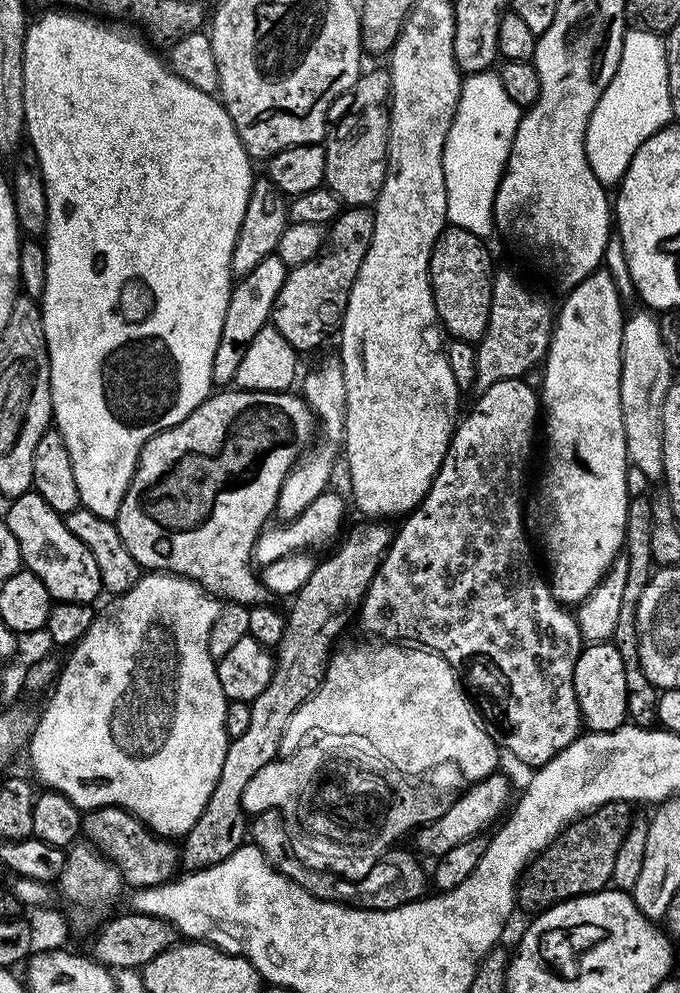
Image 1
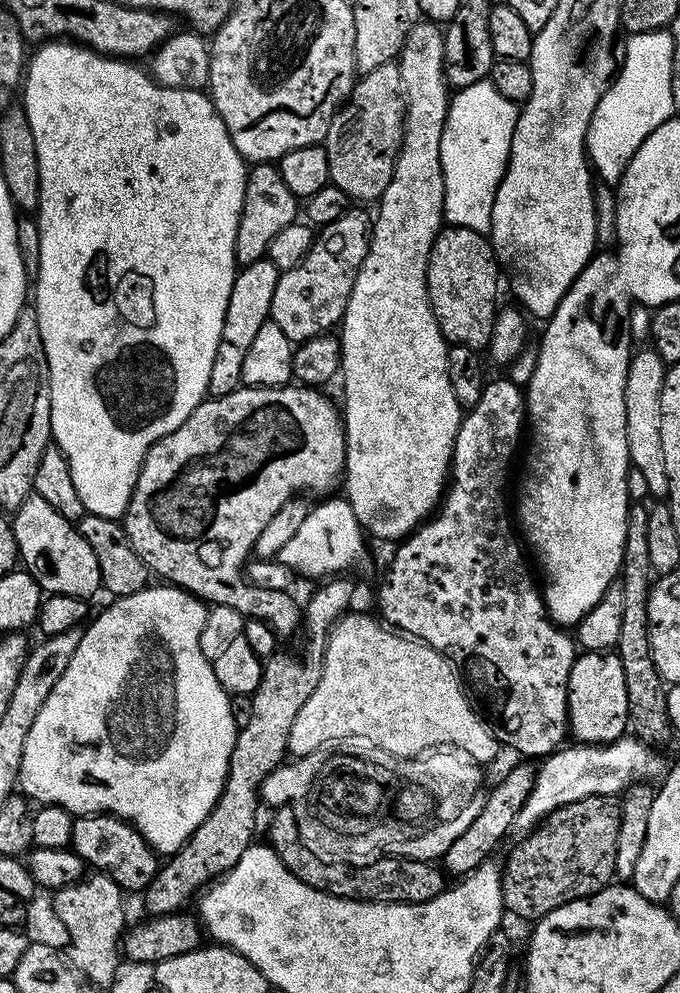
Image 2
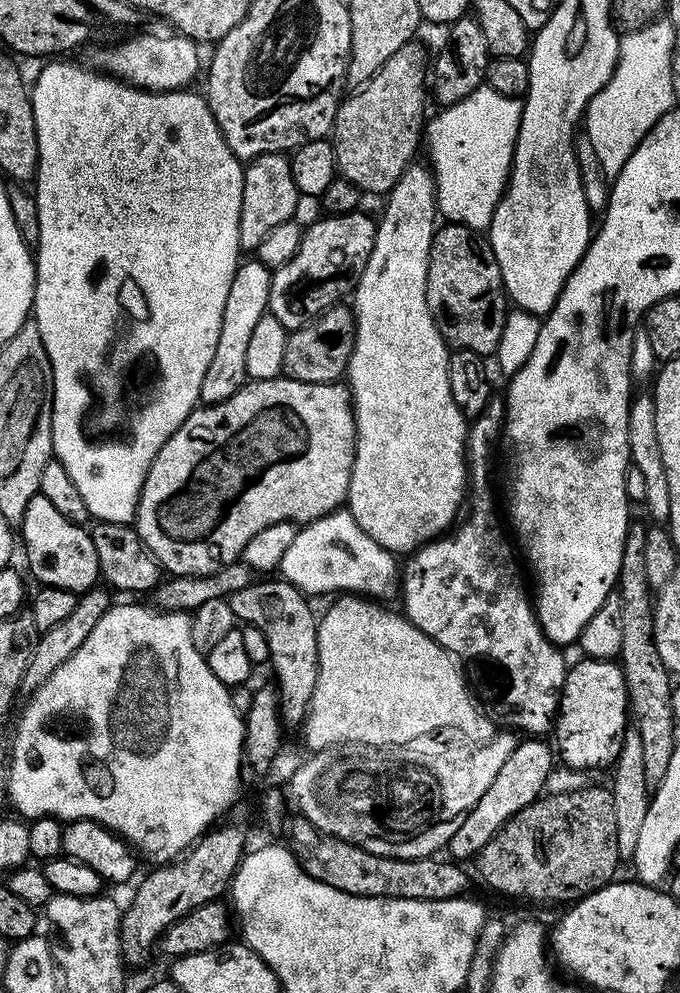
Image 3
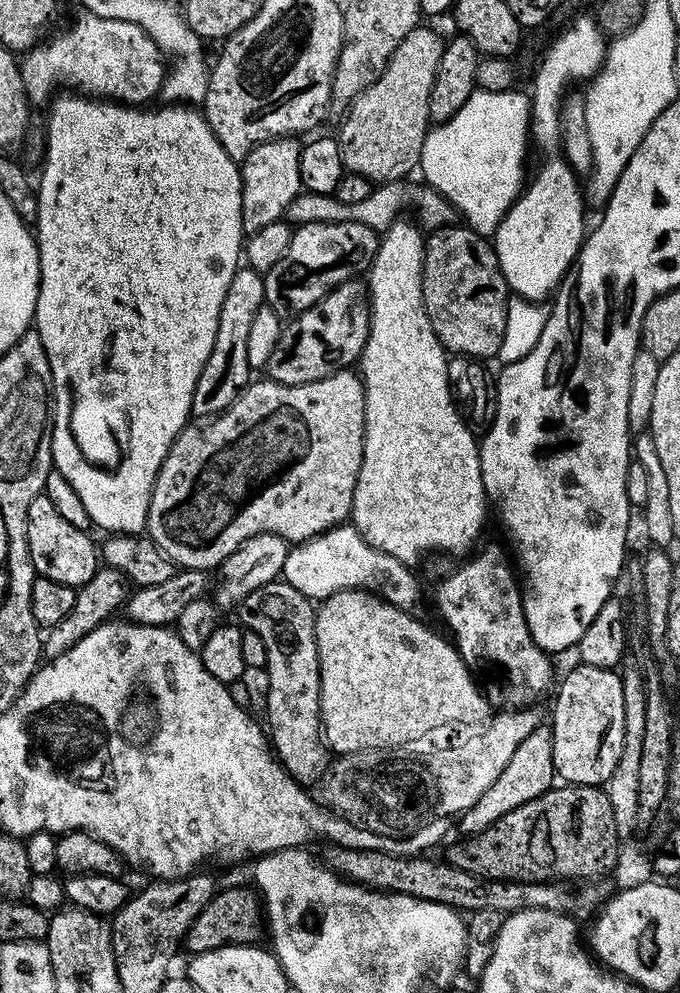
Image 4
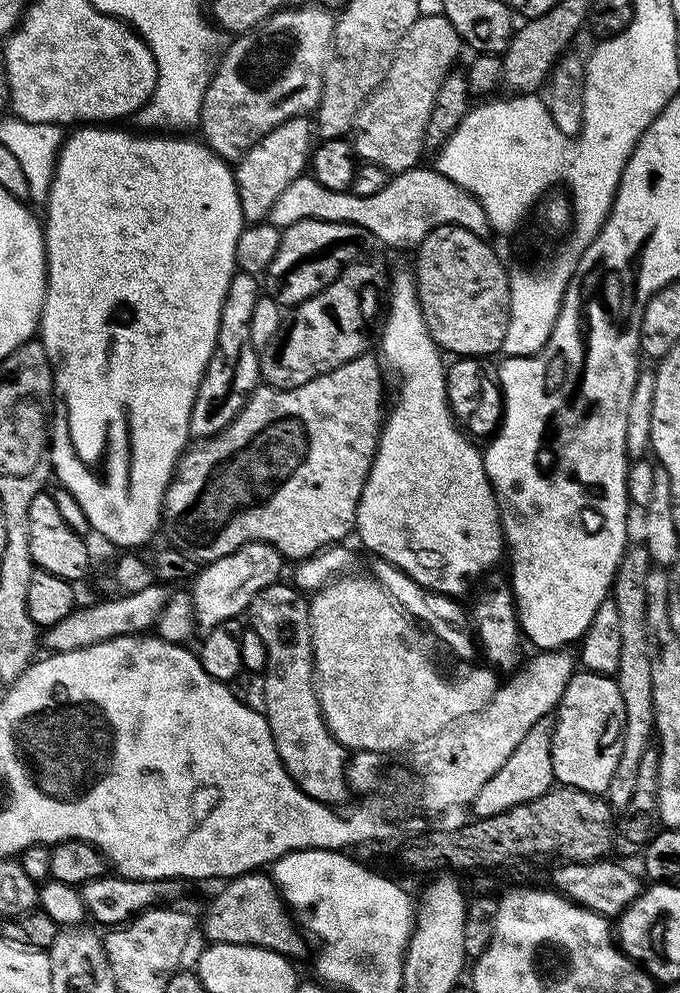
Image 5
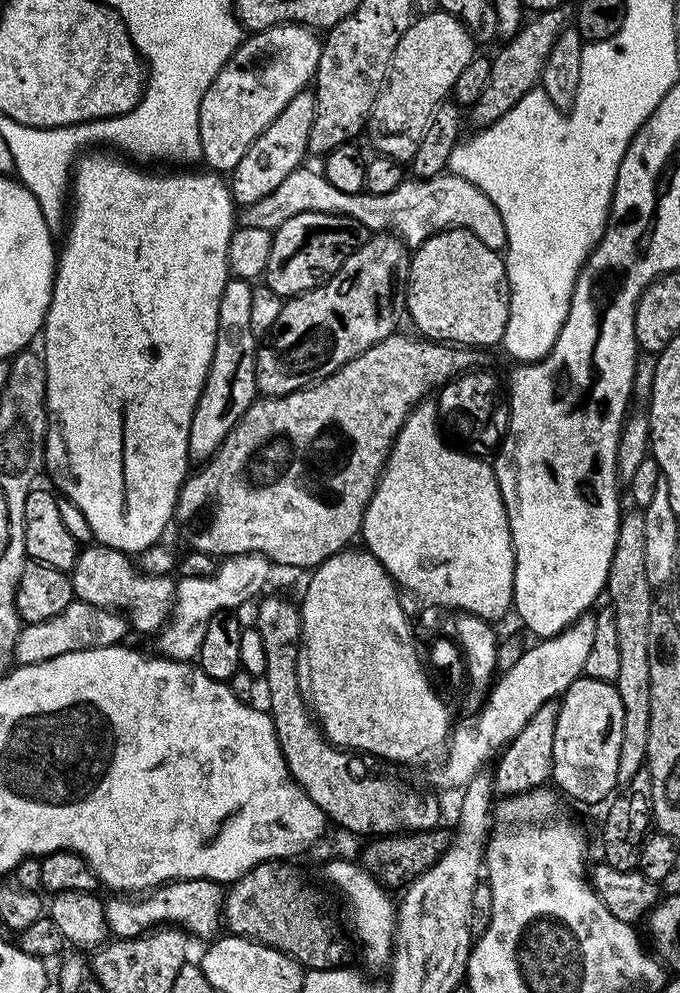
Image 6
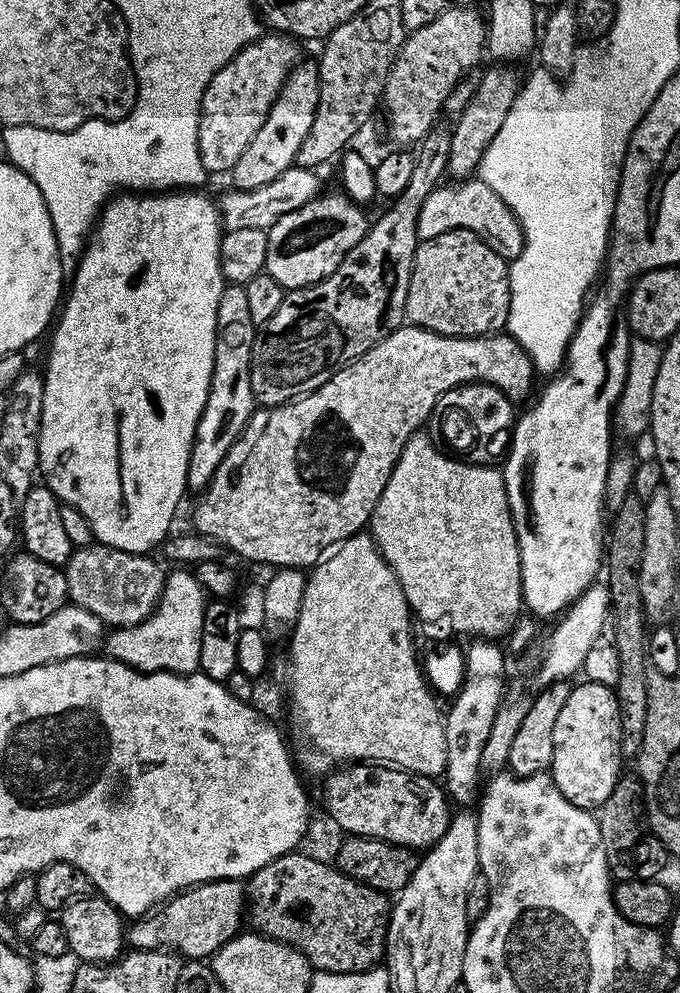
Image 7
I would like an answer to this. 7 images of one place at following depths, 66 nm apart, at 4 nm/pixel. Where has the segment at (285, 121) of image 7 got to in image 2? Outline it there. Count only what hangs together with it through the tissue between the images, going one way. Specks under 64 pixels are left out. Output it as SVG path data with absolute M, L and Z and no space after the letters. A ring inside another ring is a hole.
M272 162L255 165L248 173L244 205L238 222L238 234L234 238L237 265L243 266L265 259L270 242L274 242L275 236L281 230L286 230L286 226L297 223L297 220L298 198L292 193L290 186L282 182L279 167Z

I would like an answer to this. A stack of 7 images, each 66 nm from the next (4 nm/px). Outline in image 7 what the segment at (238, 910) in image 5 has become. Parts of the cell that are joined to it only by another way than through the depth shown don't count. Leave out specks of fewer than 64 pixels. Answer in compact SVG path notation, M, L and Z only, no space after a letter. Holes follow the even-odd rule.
M298 851L274 858L246 880L246 916L257 933L289 944L303 954L316 972L367 972L385 959L390 900L385 893L352 880L331 863L306 858Z

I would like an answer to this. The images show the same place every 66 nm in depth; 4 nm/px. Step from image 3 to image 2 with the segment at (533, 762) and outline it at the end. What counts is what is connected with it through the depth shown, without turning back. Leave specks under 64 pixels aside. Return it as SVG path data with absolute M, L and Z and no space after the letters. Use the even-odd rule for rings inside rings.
M530 767L528 768L512 768L504 776L504 781L501 784L496 784L492 789L487 789L485 805L479 811L478 818L474 819L469 827L457 839L454 844L450 846L448 851L444 854L442 859L442 868L449 877L463 878L472 875L475 868L480 868L482 862L486 862L493 855L492 851L500 844L500 839L507 834L508 831L513 831L516 819L518 818L518 810L522 810L522 806L526 806L526 798L530 798L532 787L536 781L536 773Z

